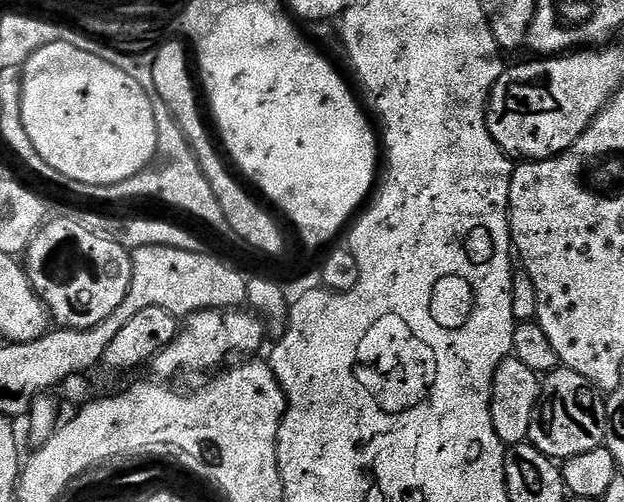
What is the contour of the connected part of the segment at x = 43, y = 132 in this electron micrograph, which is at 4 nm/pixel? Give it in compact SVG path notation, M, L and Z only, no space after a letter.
M46 43L42 47L36 48L31 55L26 58L25 63L20 68L22 72L22 104L20 113L24 121L24 129L28 133L28 141L36 145L36 153L46 162L47 168L55 171L62 179L71 179L84 185L96 185L97 187L107 187L116 185L120 181L128 181L136 173L140 173L144 168L149 167L154 162L158 153L158 134L156 133L156 117L152 113L152 105L148 101L148 93L128 77L128 73L116 69L116 65L108 65L108 61L100 61L100 57L95 57L92 53L84 53L81 49L76 49L76 45L64 45L63 43Z

